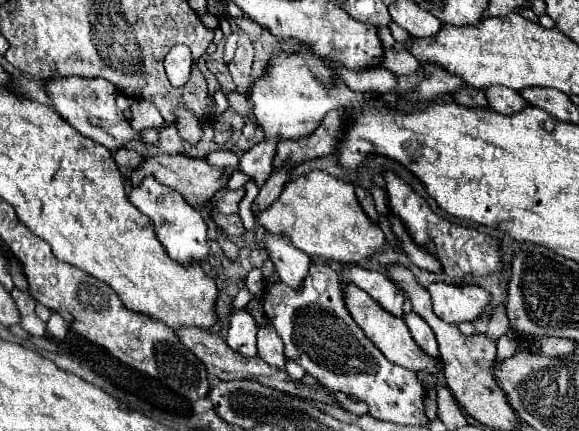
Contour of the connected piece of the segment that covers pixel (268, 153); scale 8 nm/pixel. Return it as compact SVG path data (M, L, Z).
M263 138L259 144L255 144L253 148L249 148L239 162L239 168L251 176L255 180L255 184L261 188L265 184L265 180L271 176L273 172L273 158L275 158L275 150L277 150L277 142L279 140L269 140Z

